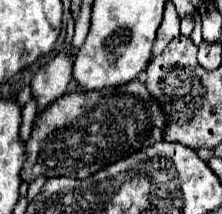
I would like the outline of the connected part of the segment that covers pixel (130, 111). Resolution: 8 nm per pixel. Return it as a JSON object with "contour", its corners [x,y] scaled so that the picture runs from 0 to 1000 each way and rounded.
{"contour":[[[595,374],[532,411],[306,430],[216,486],[153,561],[135,654],[117,664],[117,766],[99,841],[144,850],[171,822],[387,832],[622,701],[730,654],[739,542],[694,486],[676,430],[631,374]]]}

